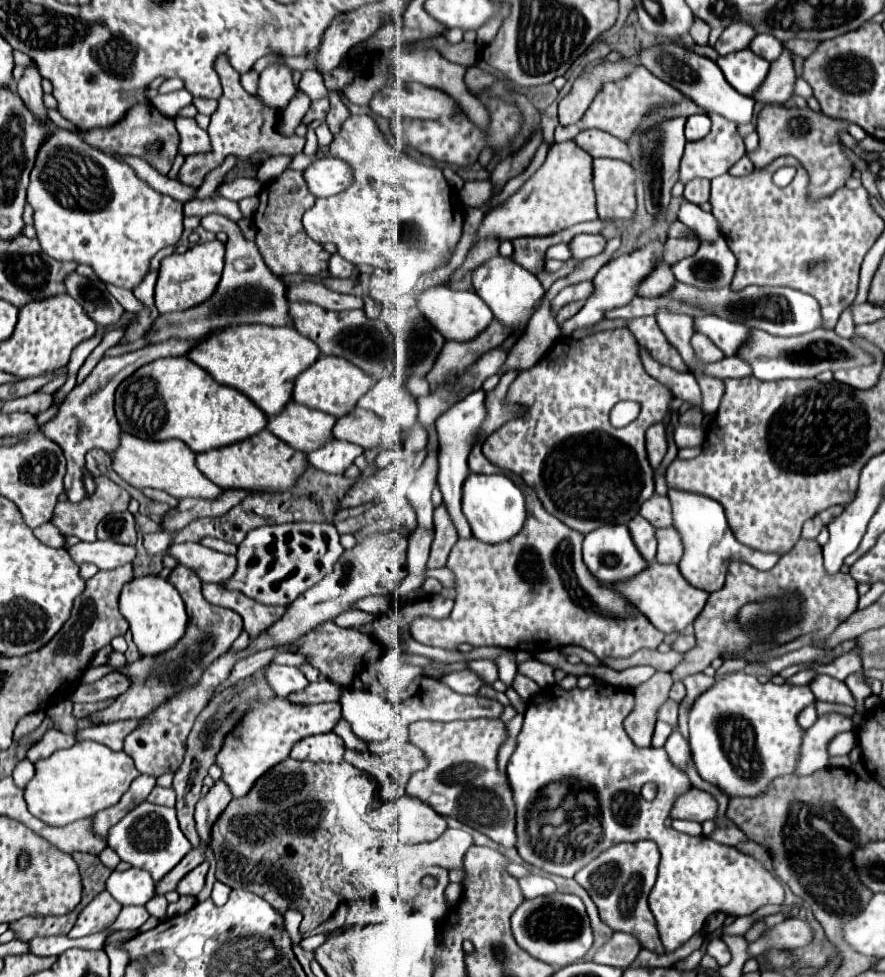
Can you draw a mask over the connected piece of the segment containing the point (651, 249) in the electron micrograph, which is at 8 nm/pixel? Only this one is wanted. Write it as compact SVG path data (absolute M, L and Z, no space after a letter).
M650 240L646 246L634 250L634 252L628 252L628 254L622 254L614 260L610 260L608 264L604 264L598 274L594 276L594 292L592 296L586 300L584 308L572 316L570 320L566 320L562 324L562 336L572 336L572 332L576 328L586 328L586 326L592 326L600 320L604 320L604 312L612 310L612 308L620 308L620 306L626 306L632 298L638 296L638 286L640 282L644 282L662 260L662 254L664 254L664 242L658 242L658 240Z

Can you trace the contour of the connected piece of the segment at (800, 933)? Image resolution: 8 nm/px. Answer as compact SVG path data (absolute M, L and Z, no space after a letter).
M786 918L780 924L776 924L770 932L760 936L756 942L752 942L748 952L752 958L756 958L770 948L792 950L798 946L806 946L810 940L812 940L812 928L804 920Z

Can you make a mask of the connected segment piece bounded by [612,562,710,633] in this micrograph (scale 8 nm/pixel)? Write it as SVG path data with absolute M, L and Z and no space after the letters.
M652 562L650 568L646 568L632 580L626 580L612 588L622 592L624 598L628 598L628 602L632 602L642 614L648 616L648 620L656 628L665 633L680 632L686 626L690 626L698 618L700 610L704 608L710 596L704 590L692 588L688 582L684 582L684 576L680 576L680 568L676 564L658 564L658 562Z

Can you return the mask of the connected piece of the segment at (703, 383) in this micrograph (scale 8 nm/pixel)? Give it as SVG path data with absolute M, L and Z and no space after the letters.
M698 376L698 384L702 390L702 412L704 414L714 414L718 410L720 398L724 394L724 384L720 378L712 376Z

